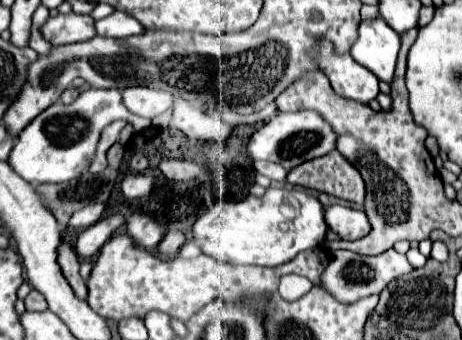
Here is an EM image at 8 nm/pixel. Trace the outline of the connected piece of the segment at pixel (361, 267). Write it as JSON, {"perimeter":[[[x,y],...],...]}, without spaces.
{"perimeter":[[[388,249],[388,251],[384,251],[382,255],[376,255],[376,257],[358,255],[358,253],[352,253],[352,251],[334,251],[332,255],[334,255],[334,259],[330,261],[328,269],[322,275],[322,285],[342,303],[354,303],[354,301],[358,301],[366,295],[380,293],[390,281],[398,279],[400,275],[410,273],[410,269],[412,269],[406,255],[400,255],[394,249]]]}

